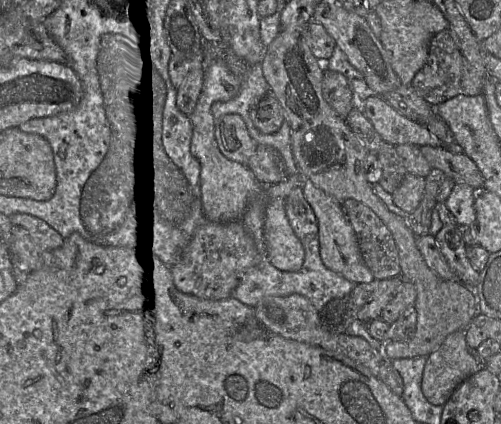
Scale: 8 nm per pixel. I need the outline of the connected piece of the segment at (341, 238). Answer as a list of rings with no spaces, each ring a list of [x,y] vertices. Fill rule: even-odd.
[[[302,178],[301,187],[304,196],[312,207],[318,221],[319,252],[323,264],[328,269],[355,284],[369,283],[373,281],[375,278],[364,263],[355,232],[343,211],[342,203],[324,192],[322,189],[316,187],[307,178]]]

